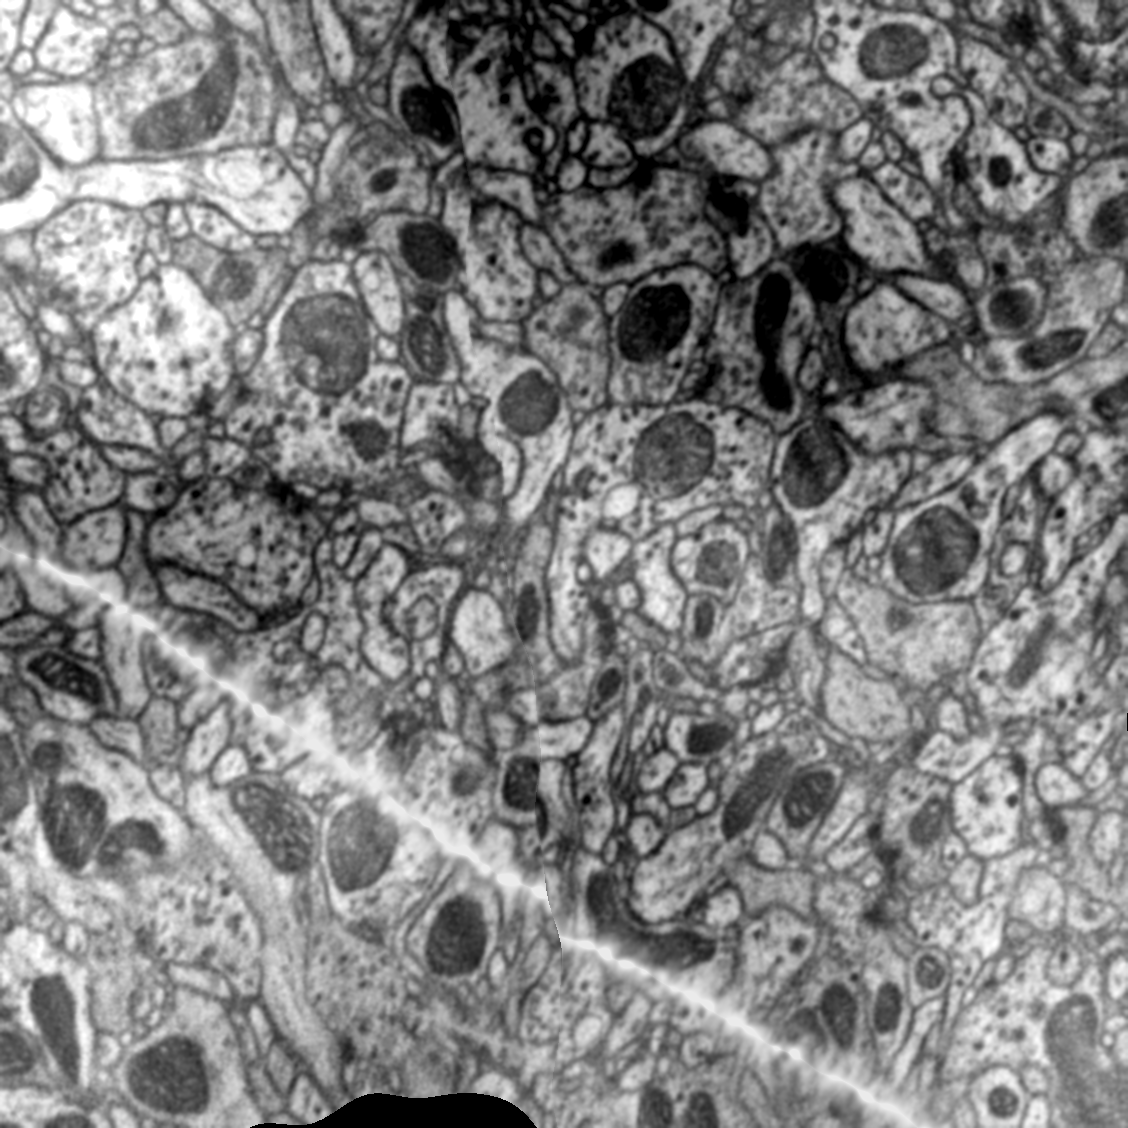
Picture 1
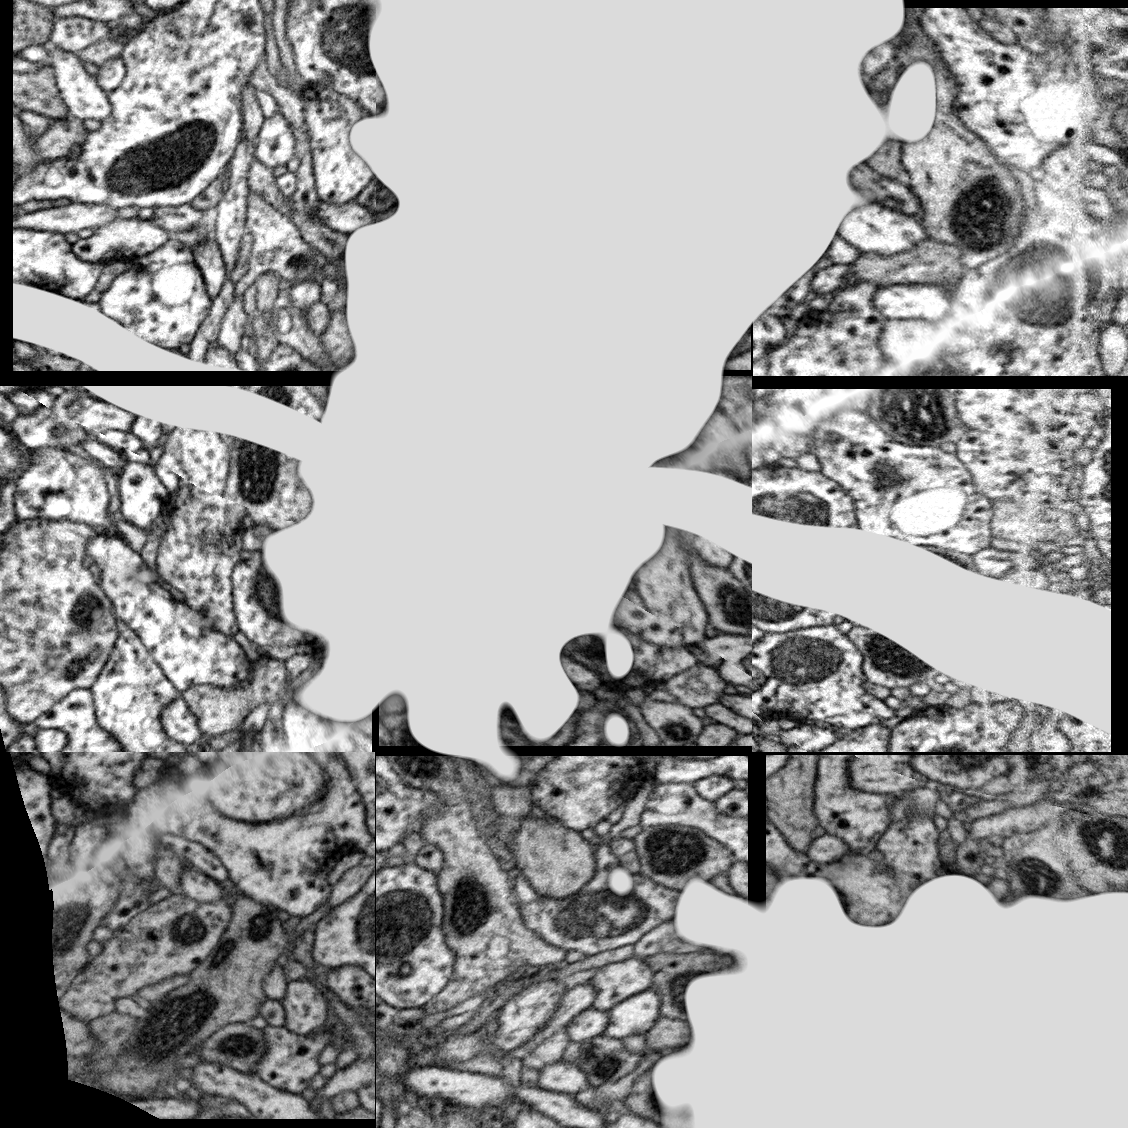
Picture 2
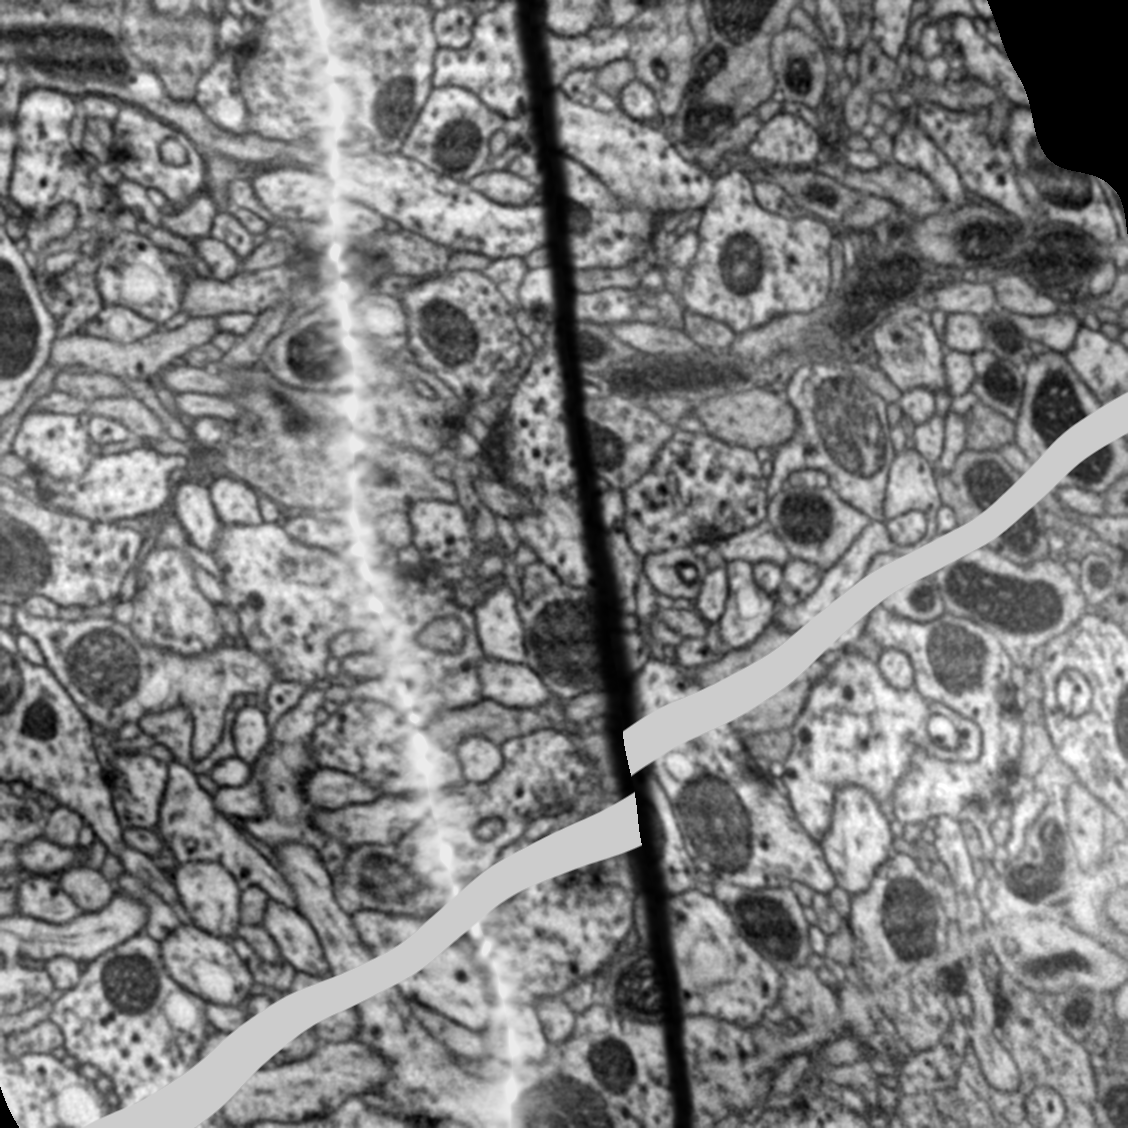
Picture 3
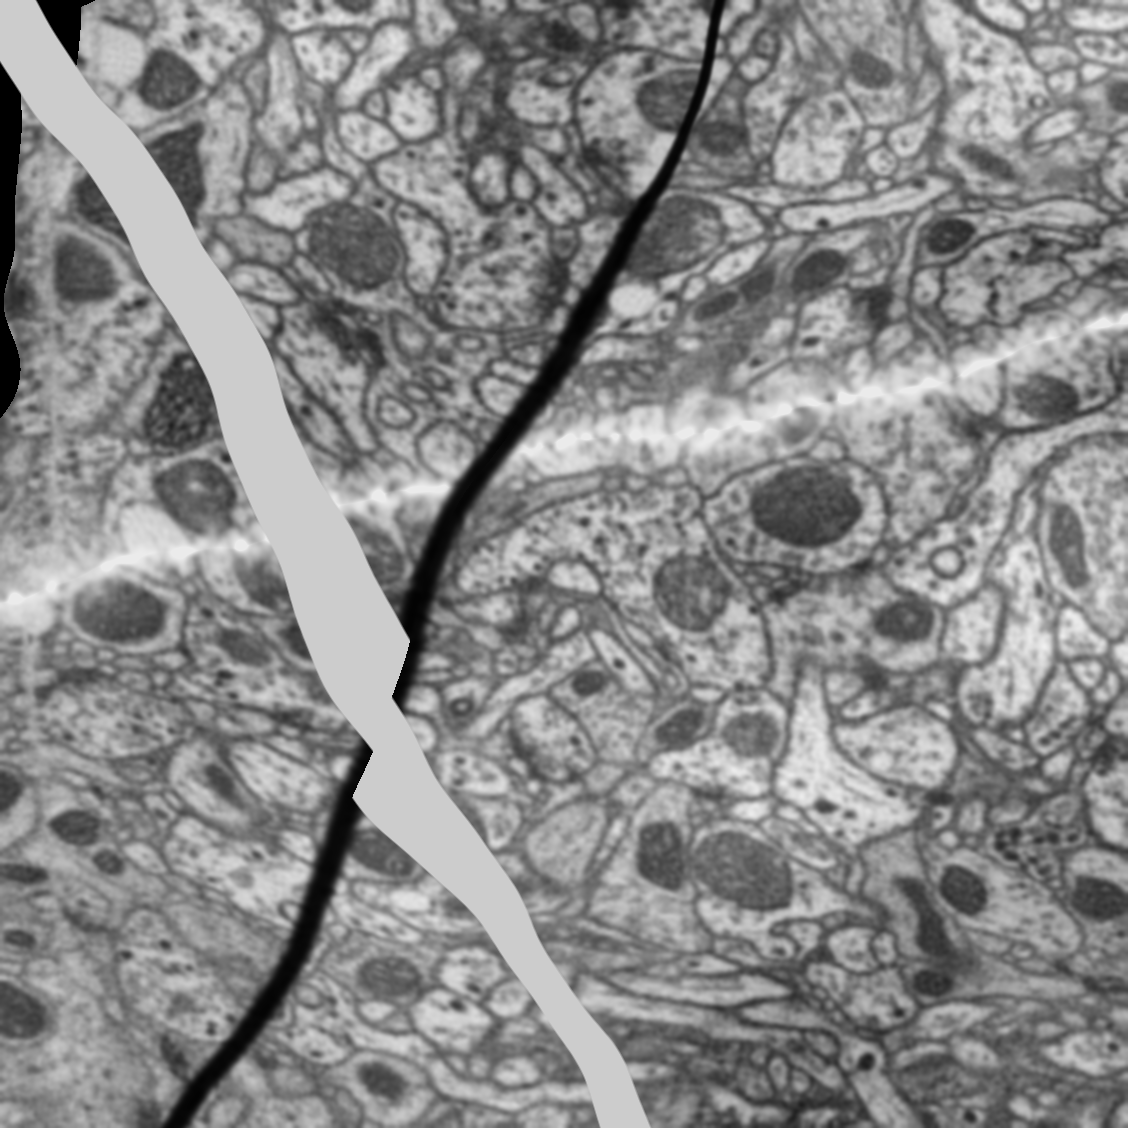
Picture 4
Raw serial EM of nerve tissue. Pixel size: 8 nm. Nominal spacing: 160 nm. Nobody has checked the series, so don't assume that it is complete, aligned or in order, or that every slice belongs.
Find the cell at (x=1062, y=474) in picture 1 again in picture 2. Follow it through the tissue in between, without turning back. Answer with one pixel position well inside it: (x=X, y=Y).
(x=305, y=1007)

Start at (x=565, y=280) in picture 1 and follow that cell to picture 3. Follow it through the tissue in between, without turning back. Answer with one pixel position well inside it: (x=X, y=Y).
(x=140, y=360)

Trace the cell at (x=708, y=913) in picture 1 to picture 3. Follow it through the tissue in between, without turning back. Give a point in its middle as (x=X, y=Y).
(x=898, y=667)

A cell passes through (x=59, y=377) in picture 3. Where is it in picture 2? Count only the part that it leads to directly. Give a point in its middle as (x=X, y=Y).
(x=276, y=246)

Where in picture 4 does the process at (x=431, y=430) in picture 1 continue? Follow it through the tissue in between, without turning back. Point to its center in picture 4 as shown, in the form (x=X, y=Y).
(x=615, y=348)

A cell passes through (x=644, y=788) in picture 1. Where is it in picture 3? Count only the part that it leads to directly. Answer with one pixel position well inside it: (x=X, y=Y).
(x=712, y=600)

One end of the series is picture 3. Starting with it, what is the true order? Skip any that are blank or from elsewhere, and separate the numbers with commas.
3, 2, 4, 1

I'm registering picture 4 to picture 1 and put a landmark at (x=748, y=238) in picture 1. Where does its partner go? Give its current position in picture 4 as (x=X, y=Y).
(x=944, y=563)

